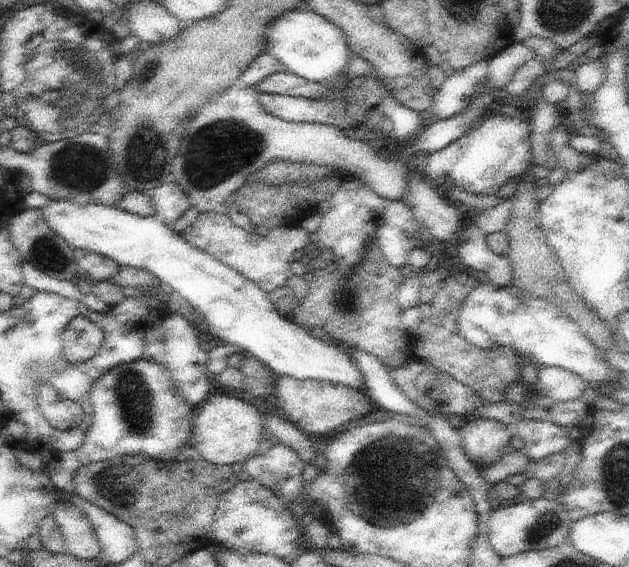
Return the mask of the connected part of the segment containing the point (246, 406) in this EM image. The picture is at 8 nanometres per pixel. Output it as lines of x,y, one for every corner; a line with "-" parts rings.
211,392
211,396
195,410
191,426
191,446
211,464
233,466
235,462
245,462
251,454
261,452
265,446
265,416
261,410
239,398
225,396
223,392

